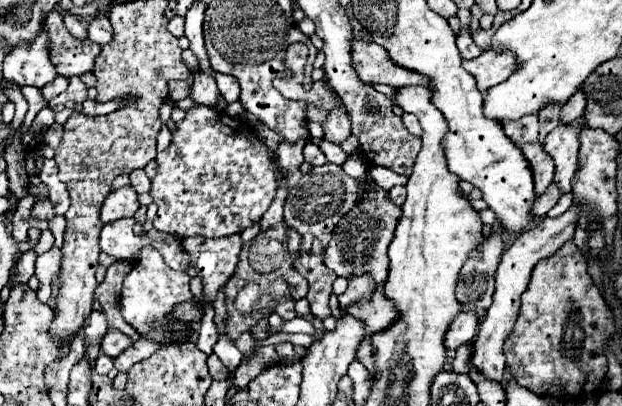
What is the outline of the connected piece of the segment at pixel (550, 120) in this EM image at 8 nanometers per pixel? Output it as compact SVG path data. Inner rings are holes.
M545 105L545 109L541 109L541 113L539 113L539 123L541 123L539 141L541 143L543 143L543 137L559 125L559 109L561 109L561 105Z

